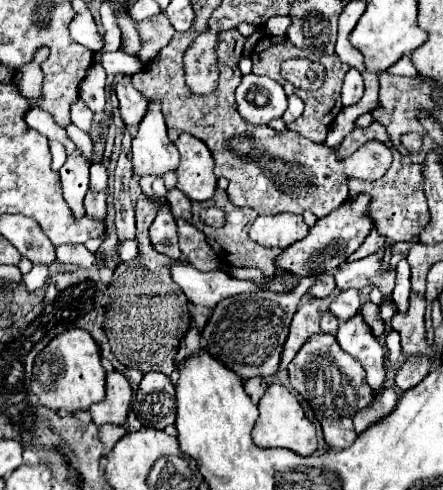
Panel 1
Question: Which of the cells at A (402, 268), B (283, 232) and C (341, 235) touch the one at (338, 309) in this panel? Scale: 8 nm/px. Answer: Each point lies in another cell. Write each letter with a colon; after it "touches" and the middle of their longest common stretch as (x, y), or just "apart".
A: apart
B: apart
C: apart

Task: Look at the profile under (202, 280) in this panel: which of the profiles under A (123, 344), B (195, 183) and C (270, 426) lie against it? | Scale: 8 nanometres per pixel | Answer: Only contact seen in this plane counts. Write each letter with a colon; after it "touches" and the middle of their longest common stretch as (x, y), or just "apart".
A: touches (177, 284)
B: apart
C: apart

